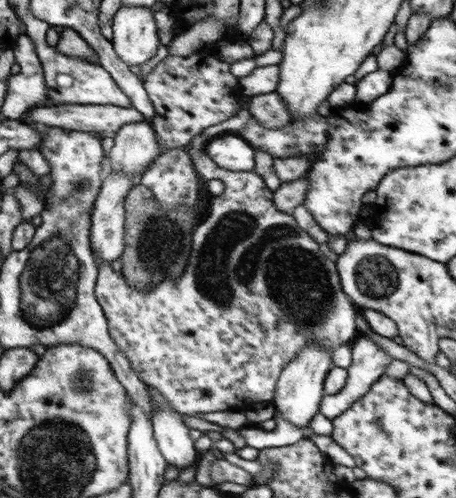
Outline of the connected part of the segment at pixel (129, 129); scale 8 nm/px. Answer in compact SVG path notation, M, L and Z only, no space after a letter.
M145 120L125 124L112 137L114 145L109 156L113 172L121 170L127 176L137 178L134 186L140 185L142 173L163 153L152 123Z

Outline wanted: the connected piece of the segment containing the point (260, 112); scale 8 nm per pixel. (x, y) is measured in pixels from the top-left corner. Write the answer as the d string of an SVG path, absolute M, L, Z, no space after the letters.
M276 91L251 97L248 109L252 117L269 129L282 128L293 120L287 104Z

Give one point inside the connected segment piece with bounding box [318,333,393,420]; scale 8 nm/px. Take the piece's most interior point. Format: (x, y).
(369, 362)

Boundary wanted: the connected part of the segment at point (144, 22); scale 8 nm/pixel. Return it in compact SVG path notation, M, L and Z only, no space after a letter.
M121 7L113 16L111 43L120 60L140 66L156 56L160 40L150 7Z

